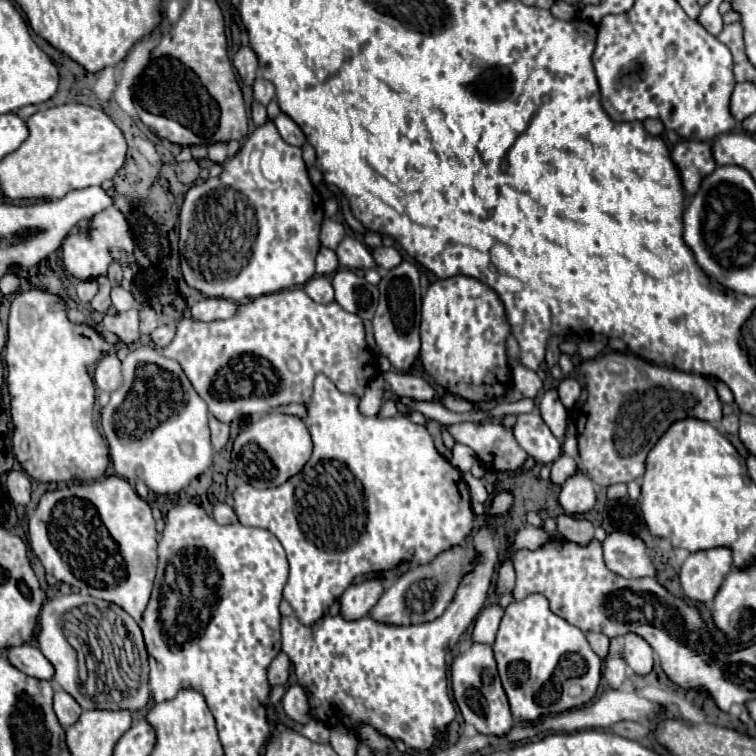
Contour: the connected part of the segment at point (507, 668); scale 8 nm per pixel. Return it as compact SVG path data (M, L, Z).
M530 594L506 608L492 648L512 716L518 722L534 722L582 706L598 690L602 660L590 648L584 632L556 616L542 594Z

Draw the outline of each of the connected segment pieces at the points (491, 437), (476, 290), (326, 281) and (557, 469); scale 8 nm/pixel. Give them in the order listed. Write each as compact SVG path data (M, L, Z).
M460 422L446 426L446 430L456 442L470 446L488 470L514 472L528 460L528 454L516 442L512 428L506 428L502 422Z
M454 276L430 284L422 300L420 360L434 382L470 402L500 398L512 388L506 364L506 336L510 324L496 292L478 280Z
M318 276L318 278L312 278L304 290L308 292L308 296L314 300L314 302L320 302L320 304L330 304L334 302L334 288L332 288L332 282L330 278L326 276Z
M562 454L554 464L552 464L552 482L554 484L564 484L570 476L578 474L580 466L576 464L576 460L572 456Z

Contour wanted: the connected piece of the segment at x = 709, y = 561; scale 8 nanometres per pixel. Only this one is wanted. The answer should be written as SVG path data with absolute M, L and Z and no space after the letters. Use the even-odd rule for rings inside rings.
M728 548L700 550L686 558L680 568L680 588L692 602L712 602L726 572L732 570Z

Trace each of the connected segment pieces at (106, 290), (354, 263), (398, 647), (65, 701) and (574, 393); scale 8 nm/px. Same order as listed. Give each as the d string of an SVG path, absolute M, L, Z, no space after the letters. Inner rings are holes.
M100 276L98 286L100 286L100 290L98 290L98 294L92 298L90 304L92 304L92 308L94 308L96 312L106 314L108 306L112 304L112 300L110 300L110 290L112 290L112 286L110 286L110 280L108 280L106 276Z
M344 236L344 240L336 248L336 254L338 254L340 266L352 268L352 270L356 270L356 268L372 270L372 268L376 268L376 262L370 254L370 248L364 242L360 242L352 236Z
M480 530L480 534L474 538L474 544L476 550L482 554L480 564L476 564L476 572L472 572L472 576L468 576L468 580L460 584L456 600L446 608L440 618L432 622L394 626L378 622L372 616L344 620L340 614L326 614L314 626L304 626L294 614L282 618L282 650L294 664L296 682L306 690L308 702L312 706L312 716L318 722L326 724L328 728L350 728L352 732L358 732L360 726L372 726L378 734L390 738L392 742L404 742L410 750L434 748L438 736L442 736L448 730L448 724L456 718L456 710L448 696L446 654L458 644L462 632L482 610L496 564L494 542L486 534L486 530Z
M56 690L56 694L54 694L54 712L56 712L62 728L68 728L80 718L82 708L68 692Z
M564 378L564 380L558 384L558 394L560 394L560 400L562 400L562 404L564 404L566 408L572 408L572 406L574 406L574 402L576 402L578 396L580 396L580 392L582 392L582 386L580 386L580 382L574 380L574 378Z

